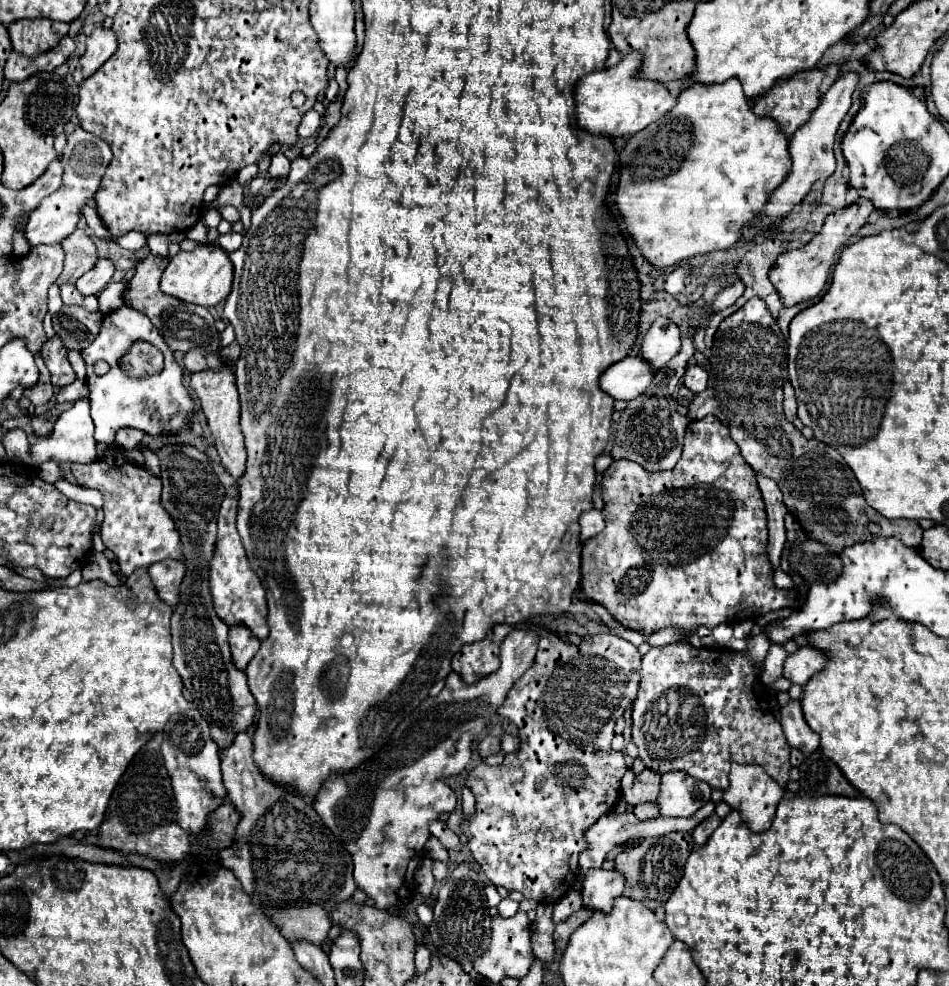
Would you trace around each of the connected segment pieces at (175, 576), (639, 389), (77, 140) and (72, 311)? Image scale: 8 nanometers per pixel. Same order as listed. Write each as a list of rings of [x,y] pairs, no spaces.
[[[163,559],[159,563],[153,563],[147,571],[161,599],[171,607],[175,607],[179,601],[179,585],[185,575],[185,565],[177,559]]]
[[[631,355],[611,365],[601,375],[601,389],[613,399],[635,399],[647,391],[649,383],[653,383],[653,375],[657,375],[657,371],[653,371],[645,359]]]
[[[77,127],[69,137],[67,137],[67,145],[63,149],[61,155],[61,163],[63,163],[63,185],[49,195],[47,199],[41,201],[41,205],[29,215],[27,227],[25,227],[25,237],[29,241],[29,245],[53,245],[59,243],[61,239],[65,239],[67,235],[71,235],[77,229],[79,217],[81,217],[81,209],[87,205],[89,199],[95,197],[97,187],[101,183],[101,177],[105,175],[107,163],[111,159],[111,149],[105,141],[101,141],[99,137],[83,131],[81,127]]]
[[[63,307],[61,313],[53,315],[53,329],[55,335],[61,337],[63,345],[67,349],[77,349],[83,351],[85,347],[89,347],[89,343],[93,343],[93,339],[99,333],[101,327],[101,313],[89,313],[81,307]]]

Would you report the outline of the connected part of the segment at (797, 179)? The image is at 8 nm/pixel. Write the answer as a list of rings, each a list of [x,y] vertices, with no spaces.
[[[855,71],[841,73],[835,79],[835,83],[821,95],[819,105],[813,109],[809,121],[795,131],[795,135],[791,137],[791,143],[789,143],[789,153],[793,159],[791,175],[781,183],[779,189],[773,191],[767,205],[763,207],[763,211],[757,213],[757,217],[743,229],[743,241],[753,241],[757,237],[759,227],[769,227],[777,219],[785,217],[797,203],[801,203],[807,197],[807,193],[811,191],[811,185],[817,179],[827,179],[835,171],[835,155],[833,155],[835,133],[837,133],[845,113],[851,107],[851,93],[857,87],[857,81],[859,81],[859,73],[855,73]]]

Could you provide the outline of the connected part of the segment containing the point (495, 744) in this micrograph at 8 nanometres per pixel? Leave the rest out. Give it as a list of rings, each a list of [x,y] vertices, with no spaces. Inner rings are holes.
[[[485,737],[481,743],[479,743],[479,755],[481,757],[489,757],[493,753],[499,753],[501,751],[501,739],[497,737]]]

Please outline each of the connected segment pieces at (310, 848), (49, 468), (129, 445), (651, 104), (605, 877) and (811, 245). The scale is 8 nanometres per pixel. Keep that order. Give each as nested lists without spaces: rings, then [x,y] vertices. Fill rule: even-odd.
[[[239,733],[233,745],[221,755],[221,771],[227,797],[233,803],[233,807],[237,807],[241,823],[237,825],[233,845],[221,849],[217,857],[225,869],[235,873],[235,877],[243,885],[243,891],[251,897],[251,903],[259,907],[279,927],[279,933],[289,943],[309,941],[321,947],[327,941],[329,929],[333,925],[329,911],[335,907],[335,903],[347,901],[355,891],[355,881],[351,875],[351,855],[339,843],[339,839],[325,827],[323,819],[307,801],[263,779],[257,765],[253,763],[251,747],[253,745],[249,733]]]
[[[41,463],[39,469],[37,469],[37,473],[39,473],[41,479],[47,481],[47,483],[55,483],[57,479],[63,477],[63,475],[61,475],[61,469],[59,469],[57,463]]]
[[[127,427],[127,429],[119,429],[119,431],[117,431],[115,441],[117,441],[117,445],[121,445],[121,447],[125,447],[125,449],[133,449],[133,443],[139,443],[137,437],[145,437],[145,433]]]
[[[631,51],[615,67],[593,71],[577,83],[577,123],[589,133],[603,133],[611,137],[635,135],[659,117],[663,117],[677,103],[677,97],[657,81],[641,77],[641,51]]]
[[[593,869],[587,871],[583,881],[583,907],[591,911],[605,911],[613,909],[613,901],[623,895],[625,889],[625,875],[613,869]]]
[[[859,199],[857,203],[853,203],[849,207],[837,209],[825,217],[823,229],[805,247],[795,249],[795,251],[785,251],[777,257],[769,275],[771,275],[771,283],[775,285],[775,289],[781,295],[783,305],[795,305],[799,301],[815,299],[823,291],[829,271],[837,263],[841,249],[867,223],[867,219],[873,211],[875,211],[875,207],[873,207],[873,203],[869,203],[869,199]]]

